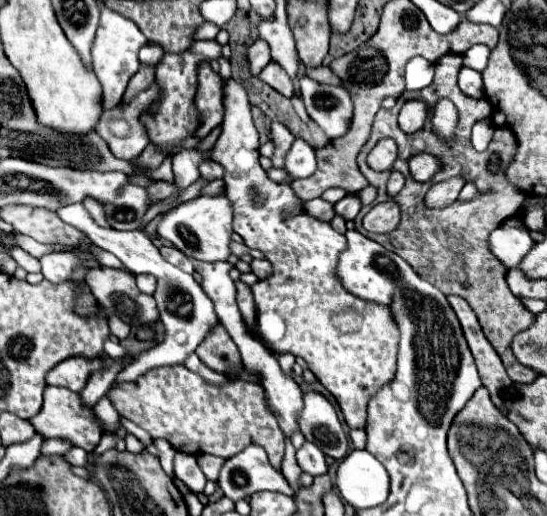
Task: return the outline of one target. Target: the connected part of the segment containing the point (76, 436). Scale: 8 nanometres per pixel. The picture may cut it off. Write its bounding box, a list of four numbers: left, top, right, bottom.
[29,387,101,451]

